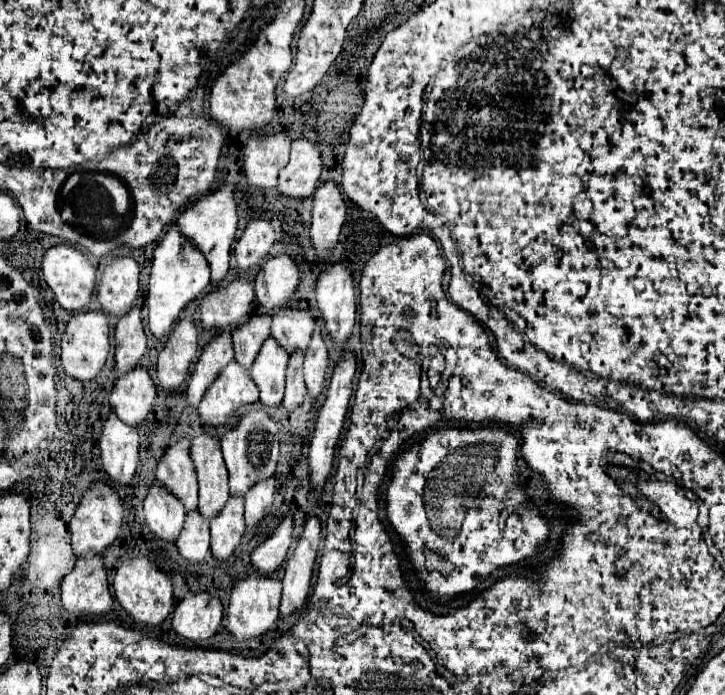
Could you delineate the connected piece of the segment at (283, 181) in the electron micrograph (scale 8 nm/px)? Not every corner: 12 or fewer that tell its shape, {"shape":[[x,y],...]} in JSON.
{"shape":[[299,137],[279,173],[279,191],[293,199],[315,193],[321,151]]}

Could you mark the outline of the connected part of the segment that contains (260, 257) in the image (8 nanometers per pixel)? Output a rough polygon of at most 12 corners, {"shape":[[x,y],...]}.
{"shape":[[251,219],[235,243],[241,269],[263,263],[275,243],[269,221]]}

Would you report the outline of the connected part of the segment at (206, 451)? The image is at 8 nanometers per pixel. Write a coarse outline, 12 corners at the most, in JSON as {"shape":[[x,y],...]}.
{"shape":[[197,435],[191,457],[199,513],[213,519],[229,497],[219,439]]}

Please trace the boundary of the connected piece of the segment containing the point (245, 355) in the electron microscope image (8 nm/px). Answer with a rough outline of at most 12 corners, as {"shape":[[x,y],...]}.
{"shape":[[257,311],[233,331],[235,359],[251,367],[271,315]]}

